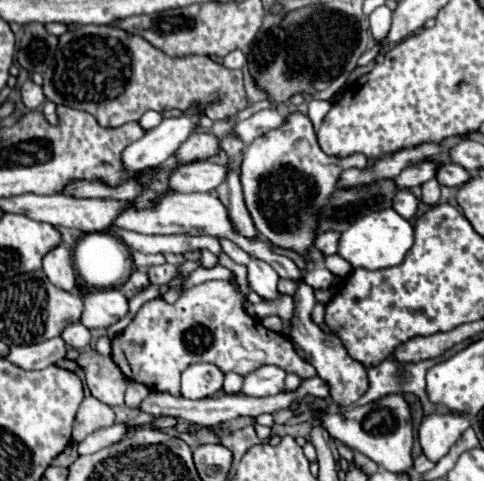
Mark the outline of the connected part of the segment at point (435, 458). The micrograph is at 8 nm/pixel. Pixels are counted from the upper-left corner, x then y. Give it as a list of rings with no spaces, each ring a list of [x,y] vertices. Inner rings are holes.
[[[436,411],[428,415],[420,425],[420,445],[422,453],[432,461],[438,463],[450,447],[460,439],[460,435],[468,429],[468,417]]]

